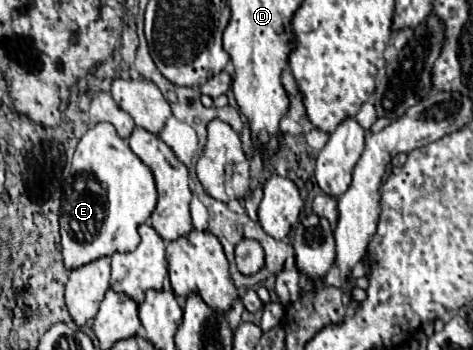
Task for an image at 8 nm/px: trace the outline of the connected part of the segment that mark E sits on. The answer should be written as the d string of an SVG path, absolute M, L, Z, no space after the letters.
M110 124L92 126L78 142L72 158L72 180L64 184L60 208L62 260L68 272L82 268L114 252L132 252L138 242L138 226L156 208L154 176L130 150Z

